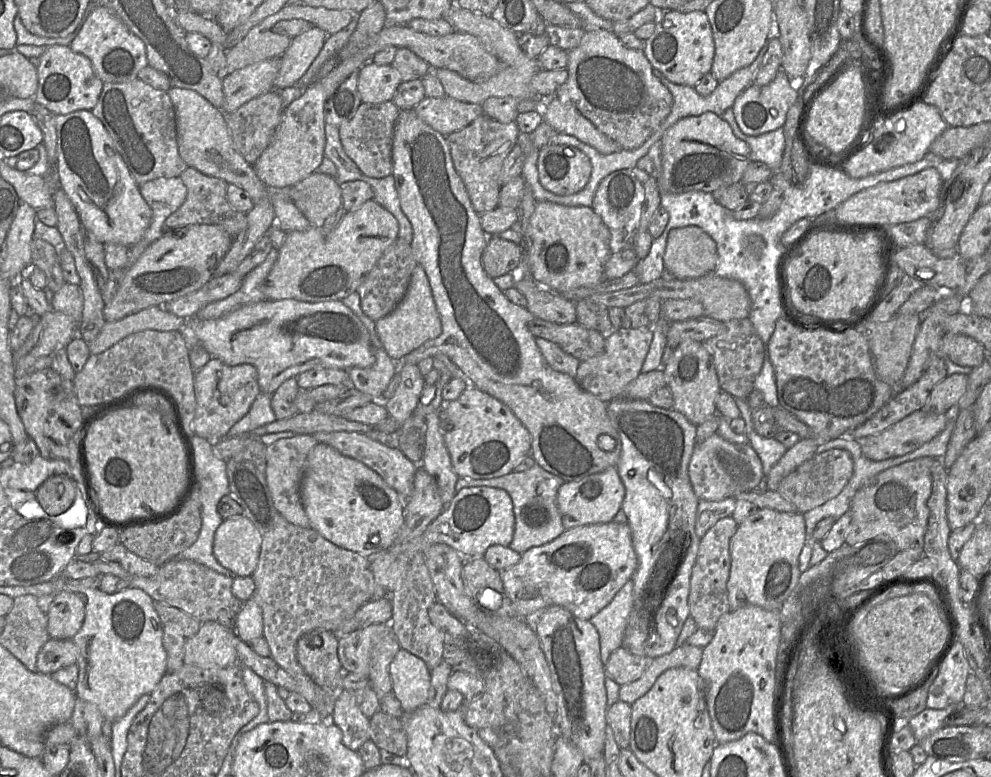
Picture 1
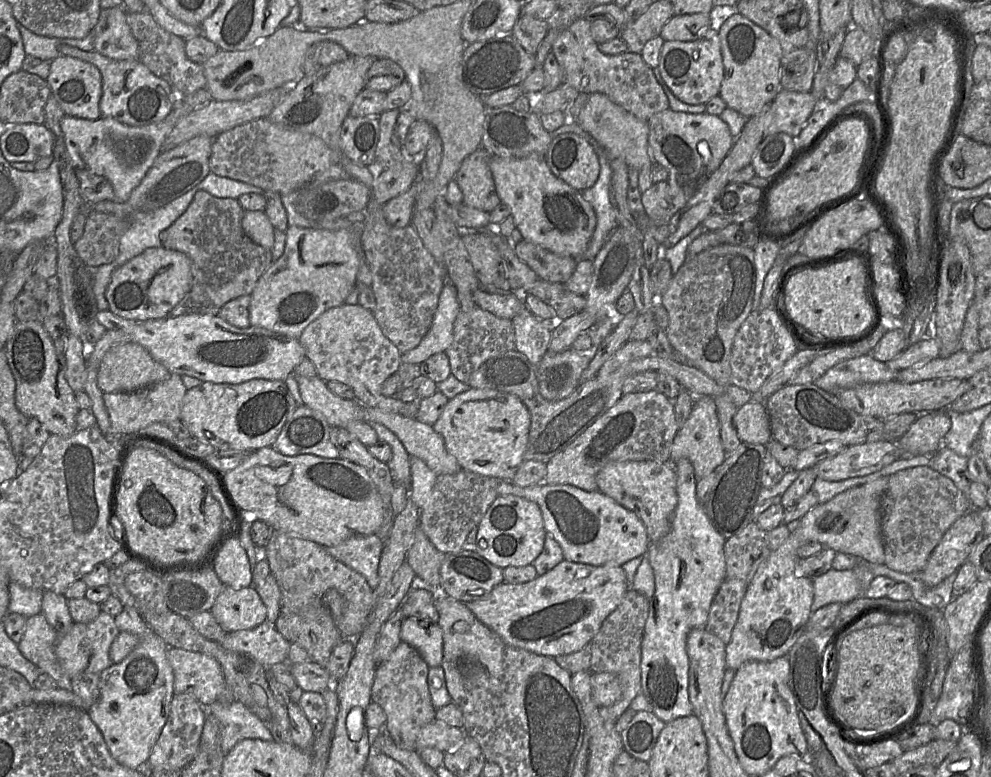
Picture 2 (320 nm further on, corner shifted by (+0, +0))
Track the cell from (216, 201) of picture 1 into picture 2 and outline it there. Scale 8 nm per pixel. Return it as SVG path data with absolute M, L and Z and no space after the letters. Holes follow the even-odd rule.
M198 190L184 213L161 232L162 247L186 254L192 265L191 288L173 315L218 315L228 301L251 295L259 278L274 262L271 250L256 244L244 232L244 212L237 199L219 198Z

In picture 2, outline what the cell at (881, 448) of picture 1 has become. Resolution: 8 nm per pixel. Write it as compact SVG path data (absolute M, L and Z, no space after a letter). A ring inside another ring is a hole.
M890 441L850 446L836 456L814 466L817 477L826 481L842 481L862 477L881 470L901 459L902 449Z

